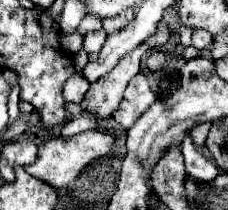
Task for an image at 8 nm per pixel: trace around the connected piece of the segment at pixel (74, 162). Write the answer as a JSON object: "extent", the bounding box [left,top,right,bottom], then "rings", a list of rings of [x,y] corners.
{"extent":[24,129,116,187],"rings":[[[96,129],[96,131],[84,131],[80,135],[74,135],[70,139],[60,139],[60,137],[50,137],[46,143],[40,143],[40,155],[38,161],[32,167],[24,167],[30,175],[36,175],[38,179],[52,183],[52,187],[66,187],[72,183],[84,167],[94,163],[100,157],[112,157],[114,155],[114,145],[116,137],[108,129]]]}

